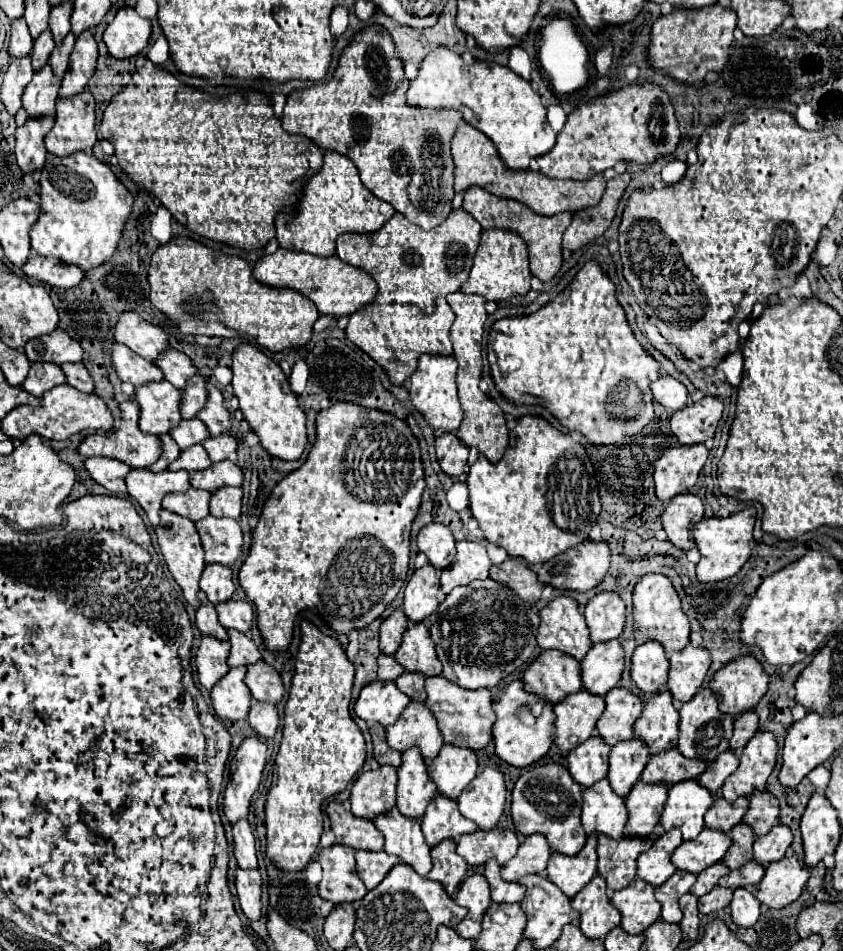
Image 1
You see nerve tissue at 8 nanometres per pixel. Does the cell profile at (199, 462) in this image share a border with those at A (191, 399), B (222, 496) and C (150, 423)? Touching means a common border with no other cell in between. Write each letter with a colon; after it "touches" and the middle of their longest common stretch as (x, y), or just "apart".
A: apart
B: apart
C: apart

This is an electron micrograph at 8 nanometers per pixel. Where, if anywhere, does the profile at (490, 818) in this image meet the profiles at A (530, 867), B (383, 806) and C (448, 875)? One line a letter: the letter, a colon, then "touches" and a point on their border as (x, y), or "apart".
A: apart
B: apart
C: apart

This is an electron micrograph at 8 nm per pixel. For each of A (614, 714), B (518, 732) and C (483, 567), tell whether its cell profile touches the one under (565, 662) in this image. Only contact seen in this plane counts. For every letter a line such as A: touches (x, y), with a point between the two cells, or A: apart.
A: apart
B: touches (535, 693)
C: apart

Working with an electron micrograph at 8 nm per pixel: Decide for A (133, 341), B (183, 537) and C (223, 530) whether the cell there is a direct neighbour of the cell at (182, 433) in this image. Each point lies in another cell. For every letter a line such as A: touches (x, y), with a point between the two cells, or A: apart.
A: apart
B: apart
C: apart

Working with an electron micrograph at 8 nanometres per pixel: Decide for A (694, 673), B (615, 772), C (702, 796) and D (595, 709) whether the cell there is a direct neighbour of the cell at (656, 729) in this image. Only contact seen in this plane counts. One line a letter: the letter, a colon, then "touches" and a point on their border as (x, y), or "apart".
A: touches (670, 693)
B: touches (644, 743)
C: apart
D: apart

